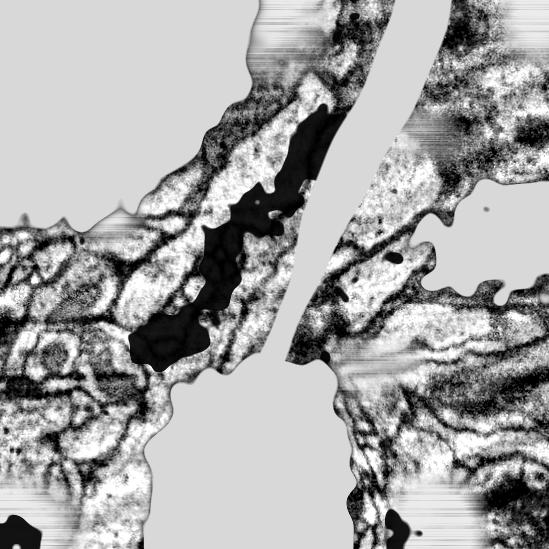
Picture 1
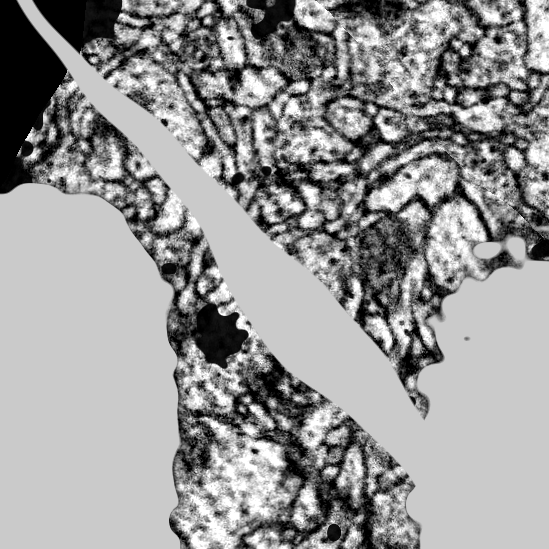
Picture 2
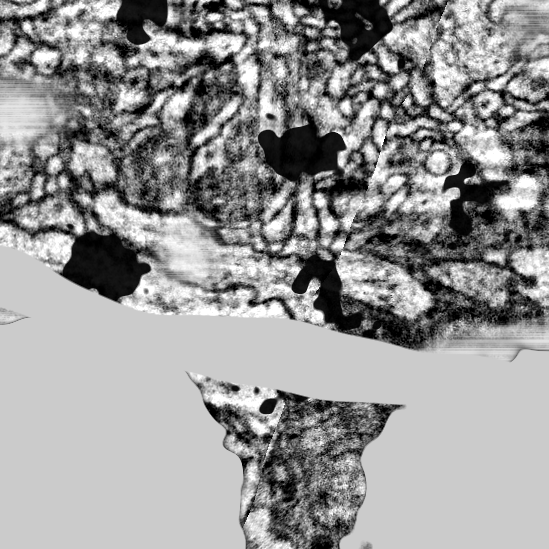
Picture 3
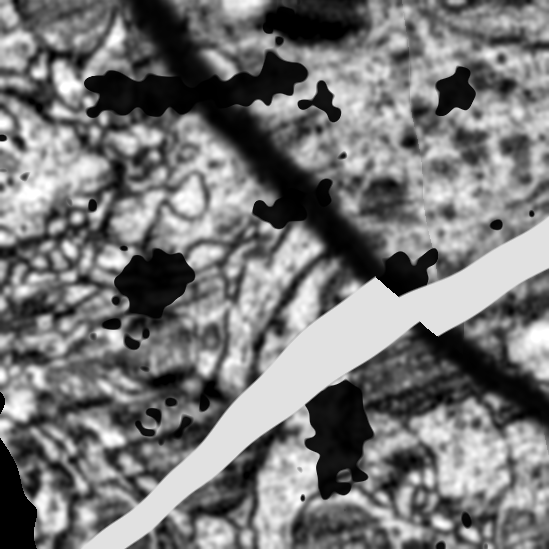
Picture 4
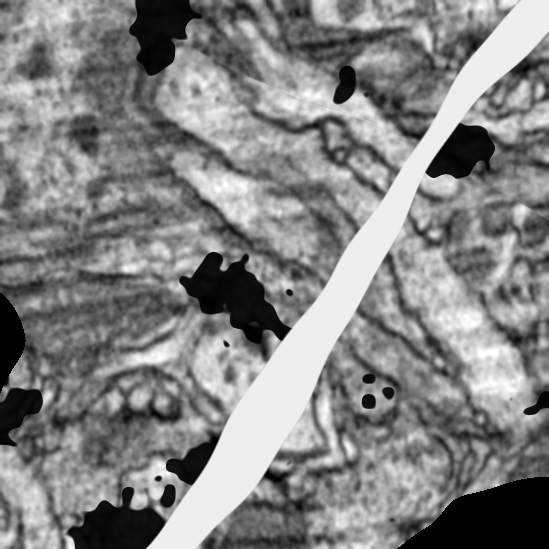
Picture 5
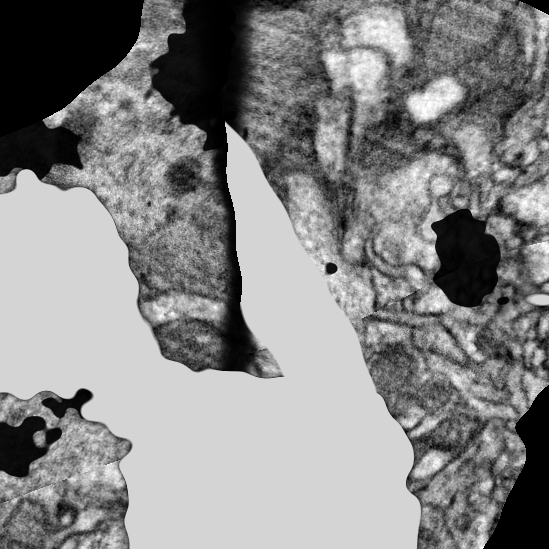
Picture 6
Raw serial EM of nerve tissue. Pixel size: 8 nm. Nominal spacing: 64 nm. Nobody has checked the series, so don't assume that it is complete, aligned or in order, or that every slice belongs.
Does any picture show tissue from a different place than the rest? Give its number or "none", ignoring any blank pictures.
2

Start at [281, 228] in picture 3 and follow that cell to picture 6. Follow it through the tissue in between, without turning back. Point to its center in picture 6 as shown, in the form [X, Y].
[374, 331]

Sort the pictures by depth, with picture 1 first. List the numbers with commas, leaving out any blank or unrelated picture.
1, 5, 3, 6, 4

